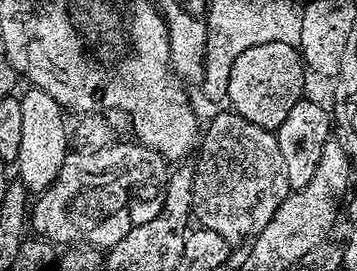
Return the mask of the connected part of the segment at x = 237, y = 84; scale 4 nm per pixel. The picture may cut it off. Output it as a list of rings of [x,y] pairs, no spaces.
[[[262,42],[262,46],[250,46],[232,63],[228,79],[226,97],[231,111],[234,111],[254,123],[255,126],[275,130],[282,126],[286,114],[305,95],[304,76],[306,69],[304,59],[300,56],[297,45],[286,42]]]

